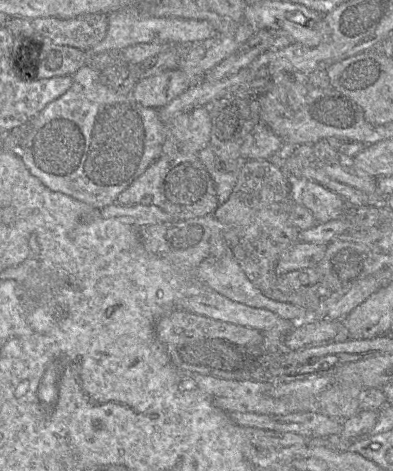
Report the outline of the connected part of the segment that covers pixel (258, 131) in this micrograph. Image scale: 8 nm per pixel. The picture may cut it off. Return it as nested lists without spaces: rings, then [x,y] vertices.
[[[258,123],[244,140],[240,155],[242,160],[268,160],[277,156],[283,141],[264,123]]]

